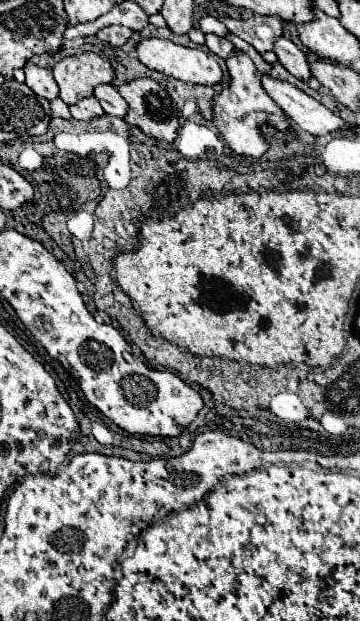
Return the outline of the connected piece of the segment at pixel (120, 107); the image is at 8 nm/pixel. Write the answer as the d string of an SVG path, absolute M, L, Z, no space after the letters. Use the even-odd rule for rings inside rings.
M111 84L97 86L95 88L95 98L103 106L105 114L117 116L117 118L125 118L125 114L127 114L129 108L127 108L127 102L121 98L121 94L117 92L115 86L111 86Z

